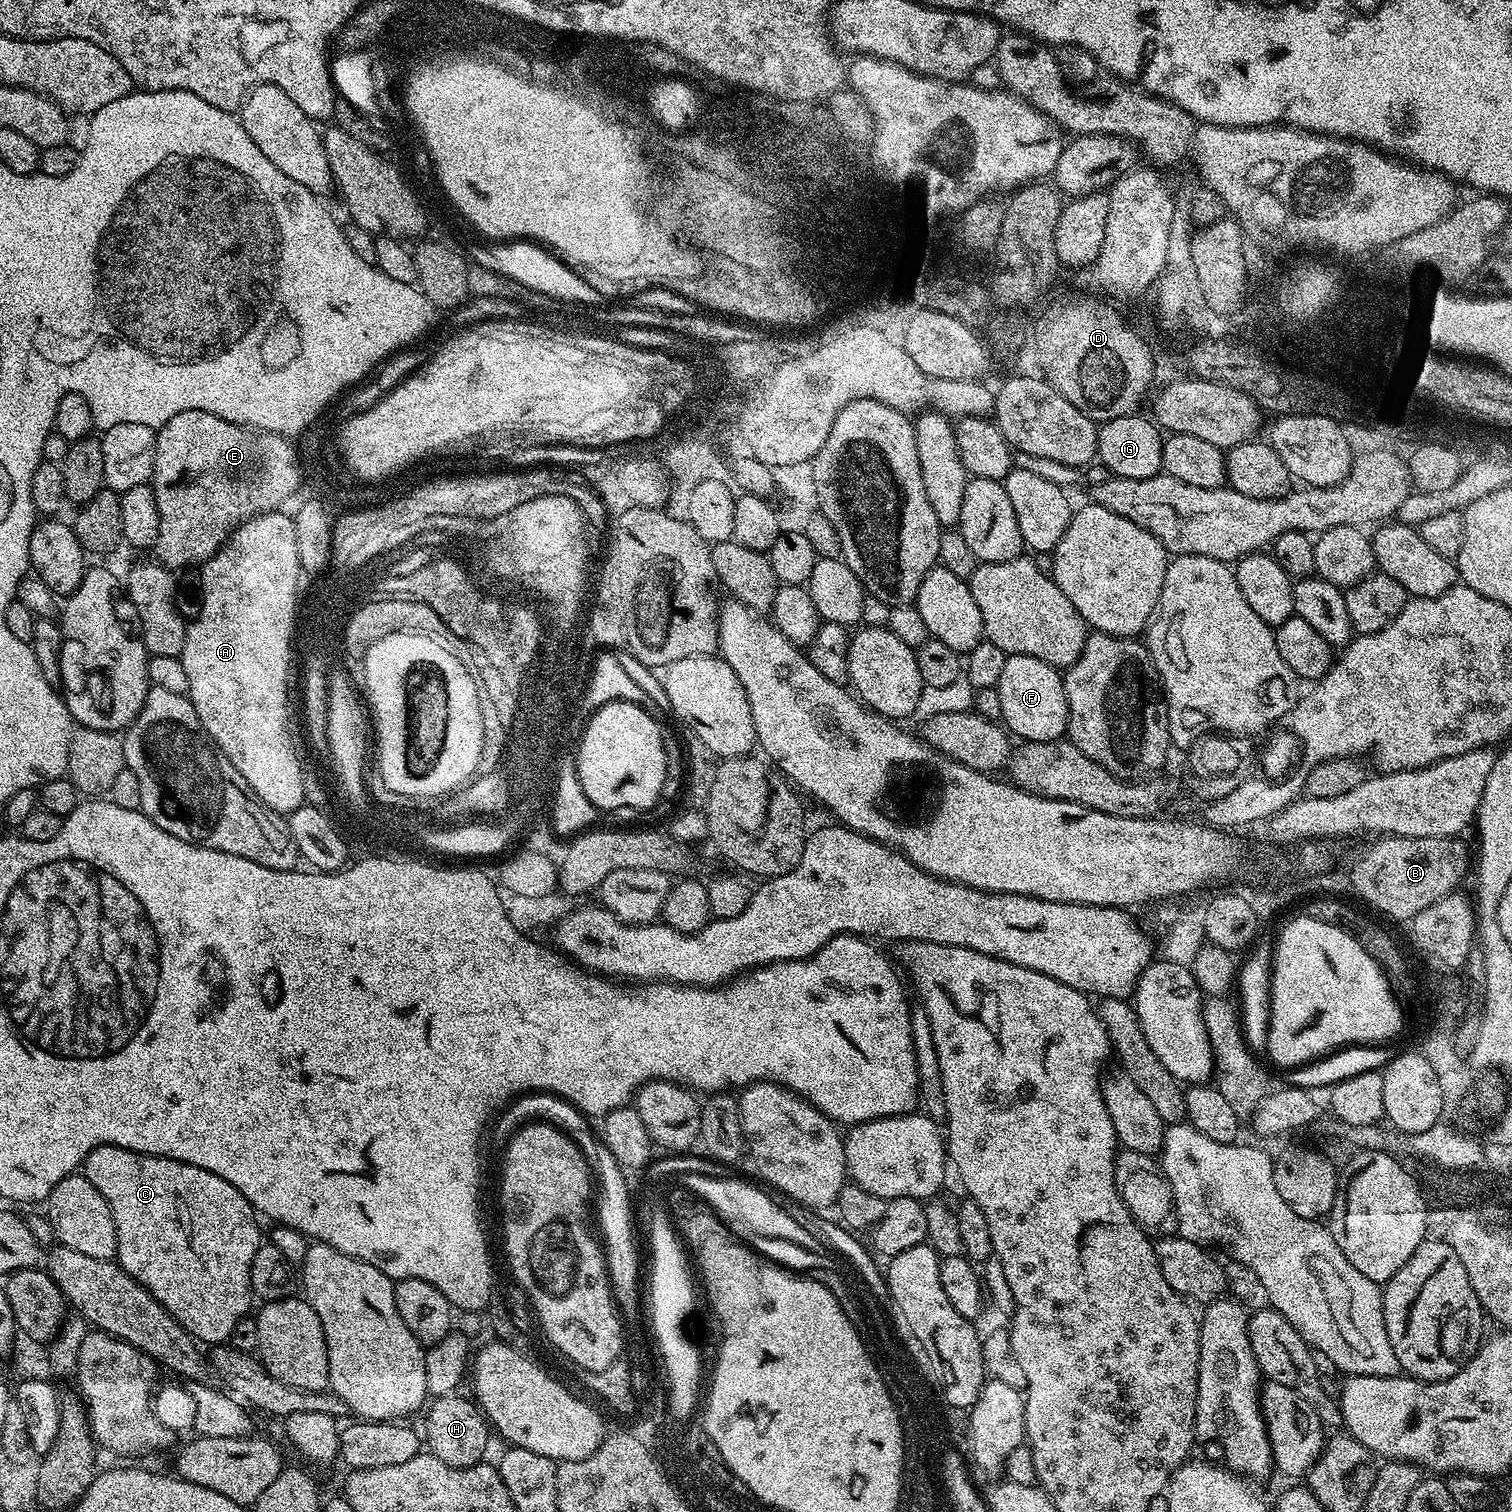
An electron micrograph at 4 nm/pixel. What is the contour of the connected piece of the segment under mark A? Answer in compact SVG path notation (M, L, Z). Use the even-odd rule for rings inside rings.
M284 510L275 512L264 512L261 516L252 516L244 521L231 536L228 543L221 546L217 552L205 560L200 572L200 613L196 616L196 621L187 625L184 634L184 648L180 651L179 657L182 666L186 666L186 679L190 682L188 687L188 699L191 700L202 726L208 732L213 744L230 758L234 770L242 774L247 791L255 799L264 804L271 812L287 814L298 810L301 804L305 803L302 770L299 760L292 745L293 736L289 728L289 718L287 716L286 697L282 694L282 670L288 665L288 618L290 613L290 597L292 597L293 587L302 576L302 569L298 562L298 541L294 539L294 519L288 516Z

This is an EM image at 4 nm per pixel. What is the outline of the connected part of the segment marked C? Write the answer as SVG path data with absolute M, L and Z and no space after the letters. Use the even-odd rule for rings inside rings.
M103 1144L90 1150L90 1154L83 1162L82 1174L88 1179L90 1186L94 1186L94 1190L98 1190L98 1194L102 1194L102 1198L106 1198L106 1202L110 1206L118 1238L115 1259L120 1267L126 1270L126 1274L130 1274L141 1286L150 1290L150 1294L154 1294L154 1298L158 1298L158 1302L162 1302L162 1306L166 1306L170 1315L201 1345L220 1346L231 1341L236 1324L249 1315L248 1307L254 1304L250 1286L250 1262L254 1262L254 1254L260 1249L262 1237L260 1237L259 1224L261 1221L258 1219L258 1213L252 1207L252 1203L238 1190L234 1190L234 1186L230 1186L230 1182L226 1182L226 1178L218 1178L218 1174L210 1174L210 1170L202 1170L198 1166L190 1166L186 1162L171 1160L168 1156L147 1156L141 1152L126 1150L113 1144Z

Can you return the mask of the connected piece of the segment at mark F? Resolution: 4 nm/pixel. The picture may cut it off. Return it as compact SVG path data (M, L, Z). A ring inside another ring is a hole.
M1008 656L995 690L1002 702L1000 720L1013 737L1021 736L1019 739L1024 742L1050 742L1067 733L1068 703L1064 678L1046 662L1029 656Z

